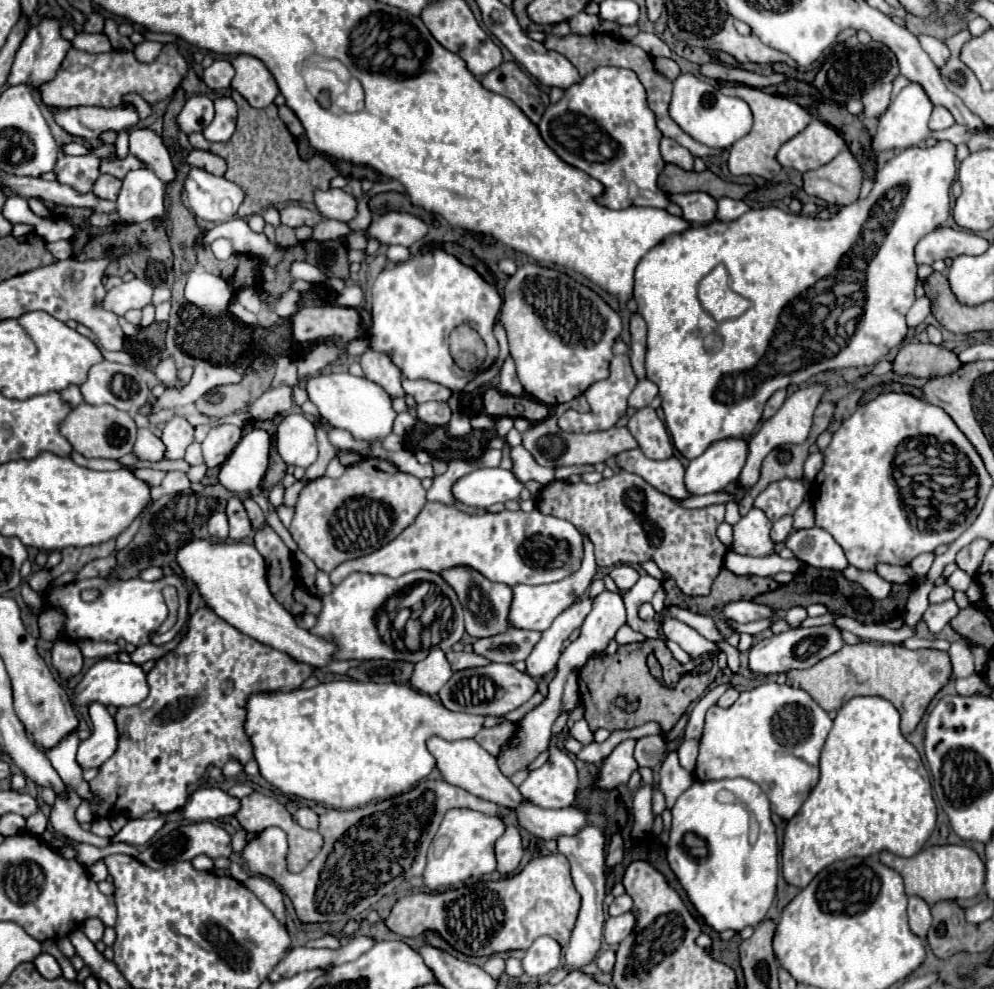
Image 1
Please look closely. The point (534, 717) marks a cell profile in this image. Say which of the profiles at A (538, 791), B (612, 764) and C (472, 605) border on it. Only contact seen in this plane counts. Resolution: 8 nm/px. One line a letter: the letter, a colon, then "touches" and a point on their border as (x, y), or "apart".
A: touches (552, 726)
B: apart
C: apart

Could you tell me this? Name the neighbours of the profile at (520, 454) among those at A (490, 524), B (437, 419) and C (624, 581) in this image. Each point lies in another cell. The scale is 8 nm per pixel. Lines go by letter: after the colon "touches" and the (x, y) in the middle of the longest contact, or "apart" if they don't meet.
A: apart
B: apart
C: apart

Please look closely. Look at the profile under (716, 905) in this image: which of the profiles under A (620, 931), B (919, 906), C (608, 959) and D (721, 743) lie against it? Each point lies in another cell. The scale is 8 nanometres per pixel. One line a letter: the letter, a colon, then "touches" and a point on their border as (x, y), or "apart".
A: apart
B: apart
C: apart
D: touches (744, 778)

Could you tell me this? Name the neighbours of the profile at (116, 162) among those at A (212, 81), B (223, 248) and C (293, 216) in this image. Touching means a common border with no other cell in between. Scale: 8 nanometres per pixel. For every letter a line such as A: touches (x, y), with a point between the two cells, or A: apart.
A: apart
B: apart
C: apart

